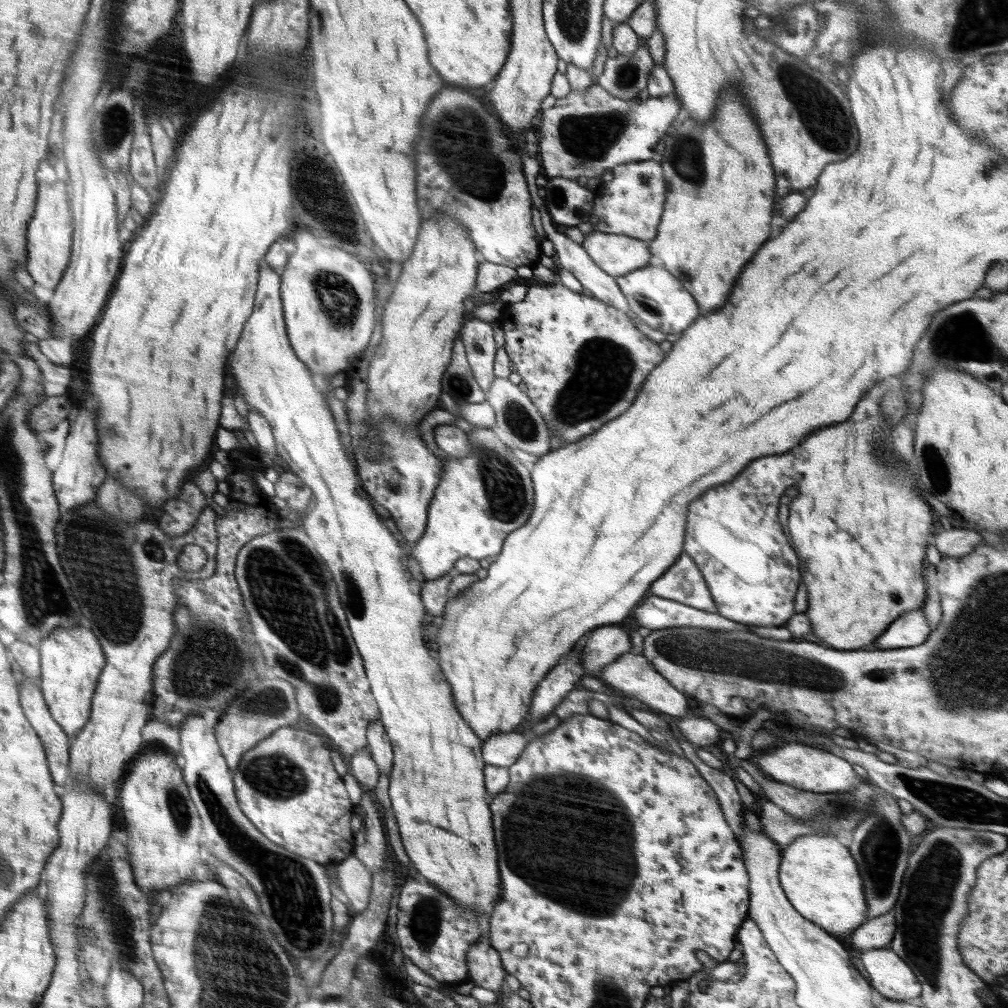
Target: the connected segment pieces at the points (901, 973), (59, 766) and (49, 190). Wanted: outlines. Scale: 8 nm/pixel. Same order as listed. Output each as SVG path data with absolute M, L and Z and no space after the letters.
M889 949L864 950L860 954L860 967L863 973L869 978L870 984L876 996L884 997L893 1001L907 1001L919 998L921 984L918 982L912 969L904 963L902 958Z
M25 679L21 682L21 696L21 707L25 708L29 723L43 741L50 762L50 772L53 772L54 780L63 785L71 771L71 768L68 768L70 742L65 729L53 719L39 684Z
M56 182L52 186L42 184L42 196L38 196L36 212L28 222L28 255L26 268L36 284L44 288L54 290L61 282L66 267L71 262L70 240L72 228L70 228L70 214L68 214L68 202L66 202L66 186L64 182Z

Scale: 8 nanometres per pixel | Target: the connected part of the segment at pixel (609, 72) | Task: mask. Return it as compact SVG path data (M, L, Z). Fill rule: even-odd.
M640 38L639 47L629 55L607 58L597 84L612 96L622 100L632 100L647 87L647 80L655 65L647 47L646 38Z

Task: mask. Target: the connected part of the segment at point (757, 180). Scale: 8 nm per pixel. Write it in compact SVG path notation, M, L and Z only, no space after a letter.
M724 89L719 96L713 121L702 123L690 118L684 126L672 126L664 136L664 152L659 157L669 189L657 226L658 233L649 241L649 249L651 256L660 258L662 266L681 280L682 286L696 299L702 313L712 312L728 300L730 288L738 280L744 264L752 260L756 250L772 232L774 170L758 126L746 104L740 95Z

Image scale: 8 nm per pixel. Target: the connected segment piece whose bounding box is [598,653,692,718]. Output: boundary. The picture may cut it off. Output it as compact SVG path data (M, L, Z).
M624 654L620 656L618 660L611 662L601 668L598 672L598 678L608 686L614 686L614 690L618 689L626 696L632 696L630 700L634 698L640 698L642 702L648 704L648 708L656 708L660 712L666 712L666 714L672 714L672 716L684 716L686 714L692 714L688 712L688 700L682 692L678 692L674 688L673 684L670 684L669 680L666 680L656 669L653 668L652 663L647 661L644 655L638 656L638 654Z

